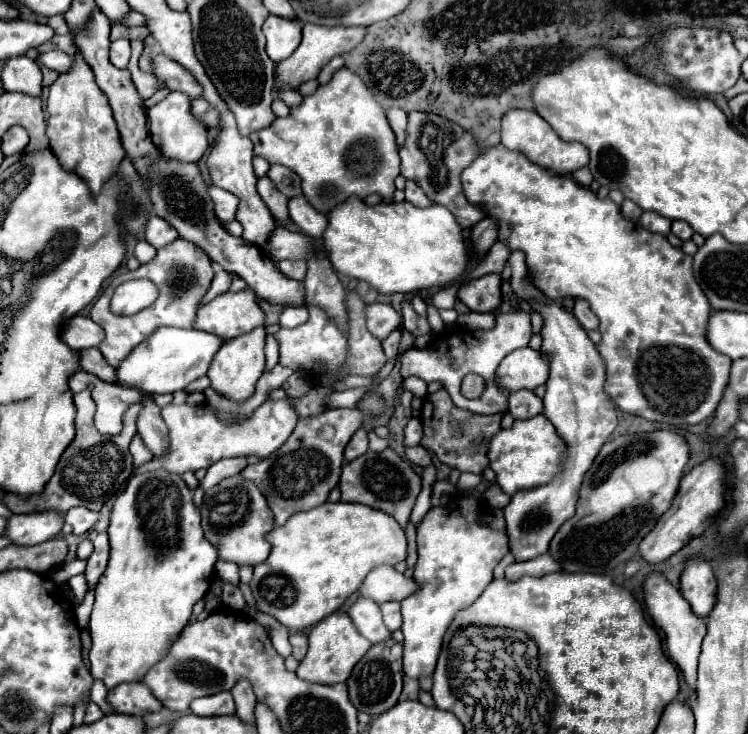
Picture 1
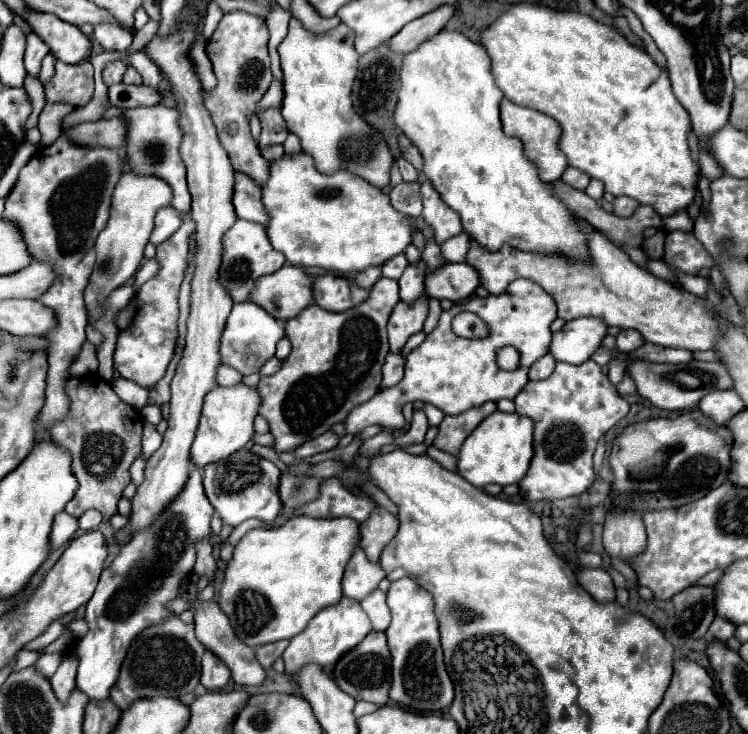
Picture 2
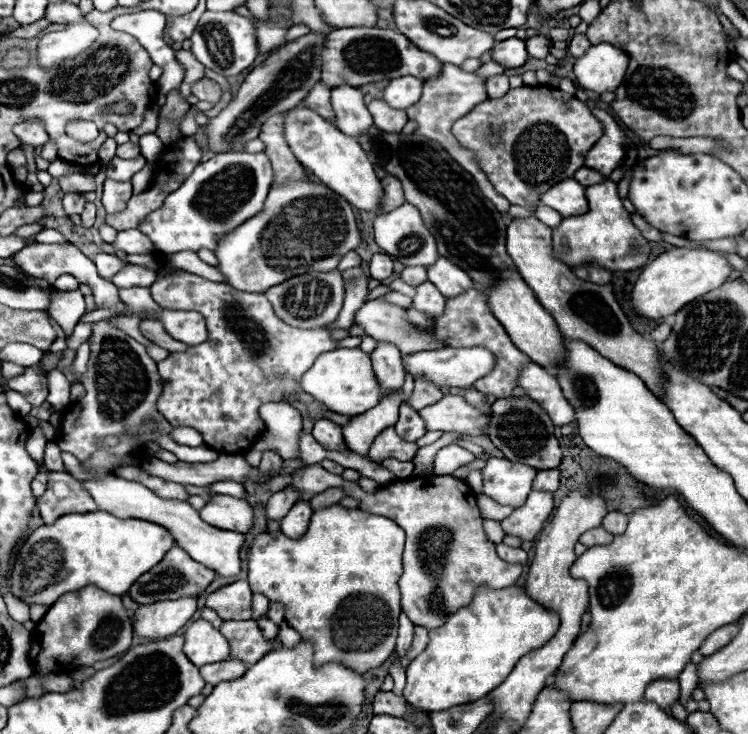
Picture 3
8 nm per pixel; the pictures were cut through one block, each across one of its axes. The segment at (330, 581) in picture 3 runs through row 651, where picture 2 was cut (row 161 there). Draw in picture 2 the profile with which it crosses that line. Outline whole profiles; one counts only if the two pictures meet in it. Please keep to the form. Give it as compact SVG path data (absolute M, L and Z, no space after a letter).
M292 18L288 36L278 46L278 54L284 72L282 116L288 132L296 134L302 150L314 158L316 168L324 174L346 170L368 180L376 188L388 186L394 156L384 136L366 120L360 120L352 104L352 82L358 66L354 32L348 26L338 24L334 30L316 36Z

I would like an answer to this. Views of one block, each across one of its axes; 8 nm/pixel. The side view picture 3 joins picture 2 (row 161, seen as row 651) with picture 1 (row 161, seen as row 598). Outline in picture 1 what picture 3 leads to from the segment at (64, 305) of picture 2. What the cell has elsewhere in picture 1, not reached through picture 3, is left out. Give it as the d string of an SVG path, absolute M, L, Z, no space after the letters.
M80 54L74 56L74 66L70 72L60 74L58 80L50 86L48 96L48 138L50 148L58 156L58 162L64 170L70 170L86 180L92 196L96 196L102 186L114 176L118 164L126 156L116 122L112 118L112 108L104 92L96 86L92 68L84 62Z

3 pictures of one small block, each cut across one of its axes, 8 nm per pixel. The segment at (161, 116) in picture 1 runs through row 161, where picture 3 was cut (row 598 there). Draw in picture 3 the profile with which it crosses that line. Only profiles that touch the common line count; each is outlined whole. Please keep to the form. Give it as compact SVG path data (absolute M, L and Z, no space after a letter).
M198 596L140 606L134 618L134 634L146 640L162 640L176 634L196 612Z

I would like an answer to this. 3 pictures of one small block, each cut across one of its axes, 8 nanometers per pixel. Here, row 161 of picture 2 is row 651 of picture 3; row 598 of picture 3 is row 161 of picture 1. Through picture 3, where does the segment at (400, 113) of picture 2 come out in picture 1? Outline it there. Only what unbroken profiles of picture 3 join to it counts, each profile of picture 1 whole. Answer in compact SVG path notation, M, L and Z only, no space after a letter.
M498 144L492 148L484 148L480 152L480 156L462 172L462 188L464 194L468 198L470 204L484 208L486 216L490 216L492 220L498 222L498 242L504 242L510 252L514 250L522 250L526 254L526 266L528 270L532 270L532 282L548 296L566 296L566 298L584 298L590 304L590 310L598 316L600 320L600 332L602 332L602 342L598 344L598 352L606 362L606 394L614 400L614 404L634 416L642 416L646 420L664 424L664 426L690 426L690 424L698 424L702 420L708 420L714 416L724 390L728 386L730 380L730 366L732 360L720 352L716 352L704 336L706 330L706 322L710 316L710 302L704 296L702 288L696 284L694 274L692 274L692 256L684 254L680 248L674 248L664 236L648 232L646 228L642 228L638 222L630 222L622 216L620 206L614 204L610 198L598 198L590 188L580 186L572 176L558 176L556 172L544 170L538 164L530 162L522 152L518 150L508 150L506 146Z

